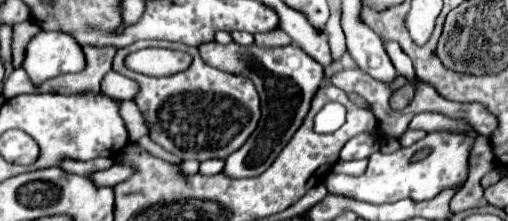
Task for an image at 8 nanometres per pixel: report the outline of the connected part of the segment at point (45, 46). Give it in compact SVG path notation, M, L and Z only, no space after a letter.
M40 32L26 48L24 70L36 84L62 74L60 70L82 72L84 68L86 60L80 44L66 32Z

